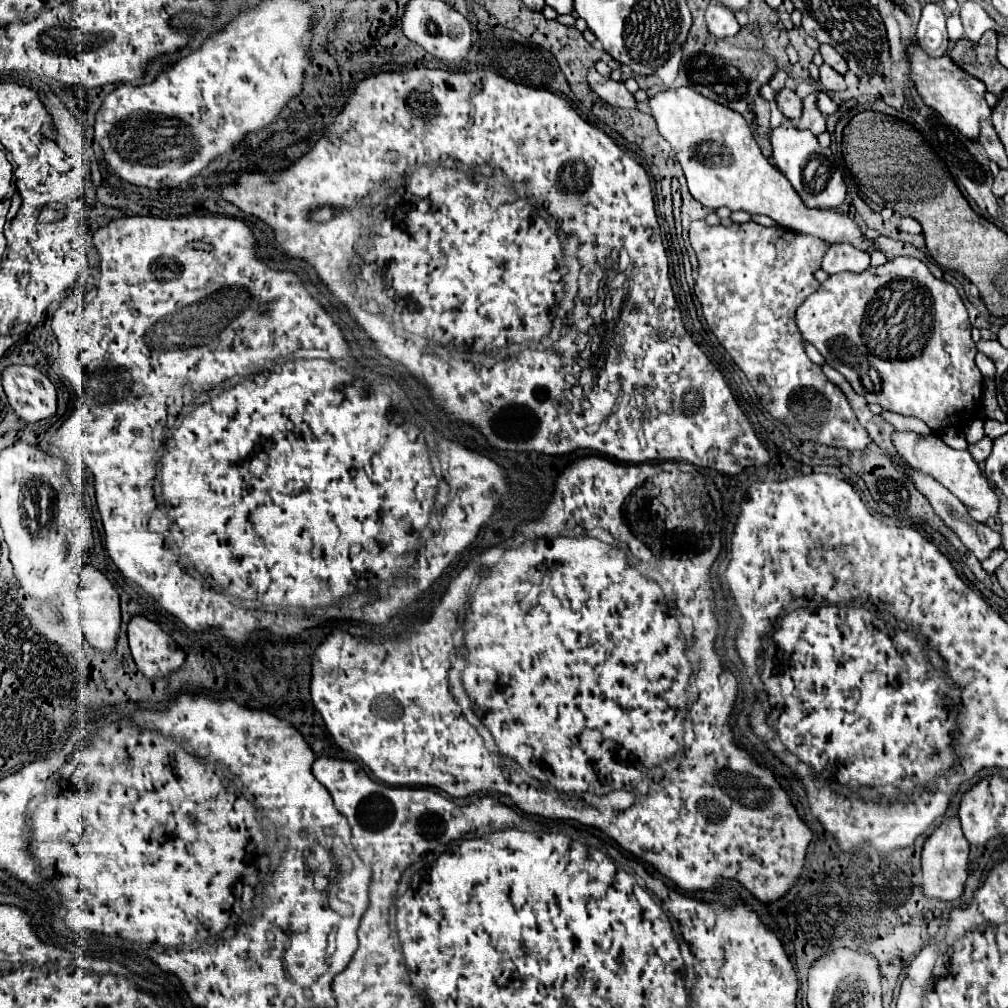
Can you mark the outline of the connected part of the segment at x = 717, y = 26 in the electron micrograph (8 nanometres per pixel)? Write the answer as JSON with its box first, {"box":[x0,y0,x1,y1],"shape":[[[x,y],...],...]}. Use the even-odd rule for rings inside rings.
{"box":[705,4,741,38],"shape":[[[719,4],[707,6],[705,22],[707,22],[709,32],[713,36],[717,36],[717,38],[731,38],[731,36],[735,36],[741,30],[741,26],[737,24],[733,12],[723,8],[723,6],[719,6]]]}

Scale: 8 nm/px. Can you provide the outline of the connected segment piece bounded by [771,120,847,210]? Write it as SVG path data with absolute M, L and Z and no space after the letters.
M787 120L781 128L773 130L771 134L771 144L773 144L773 160L775 166L787 176L799 198L807 208L821 208L829 210L839 206L845 200L845 182L843 174L837 168L833 154L829 148L821 148L817 138L807 132L807 130L797 130L791 120Z

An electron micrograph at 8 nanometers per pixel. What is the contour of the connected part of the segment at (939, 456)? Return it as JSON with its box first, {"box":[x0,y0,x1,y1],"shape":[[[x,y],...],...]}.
{"box":[891,430,999,522],"shape":[[[895,430],[891,436],[895,450],[899,452],[899,456],[911,466],[917,468],[919,472],[929,474],[931,478],[935,478],[939,484],[943,484],[945,488],[949,488],[951,494],[955,494],[967,508],[971,518],[975,518],[977,522],[985,522],[989,516],[993,516],[999,508],[999,498],[995,496],[993,488],[989,486],[987,478],[981,474],[977,462],[973,460],[973,456],[965,450],[953,450],[949,448],[937,434],[915,434],[915,432],[899,432]]]}

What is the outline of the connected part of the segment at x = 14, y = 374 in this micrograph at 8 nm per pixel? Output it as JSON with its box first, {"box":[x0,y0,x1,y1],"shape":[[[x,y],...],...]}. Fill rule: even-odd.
{"box":[3,366,57,422],"shape":[[[7,366],[3,370],[3,390],[23,422],[45,420],[57,410],[55,386],[33,366]]]}

